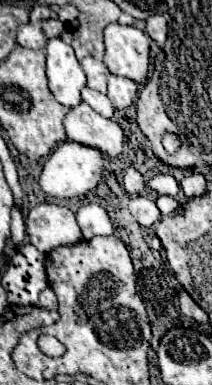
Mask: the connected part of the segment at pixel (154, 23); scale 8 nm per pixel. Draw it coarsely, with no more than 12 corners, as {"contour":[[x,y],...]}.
{"contour":[[150,16],[146,32],[158,46],[168,37],[164,16]]}

